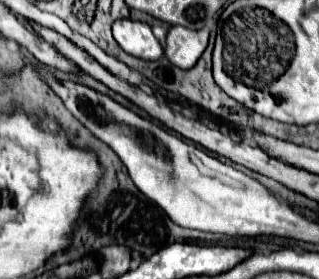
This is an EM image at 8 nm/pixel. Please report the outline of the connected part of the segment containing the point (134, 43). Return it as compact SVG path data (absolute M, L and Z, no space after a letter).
M116 20L112 26L114 40L120 44L120 48L136 58L142 60L158 60L162 58L164 50L156 36L152 34L152 28L144 22L134 20Z

